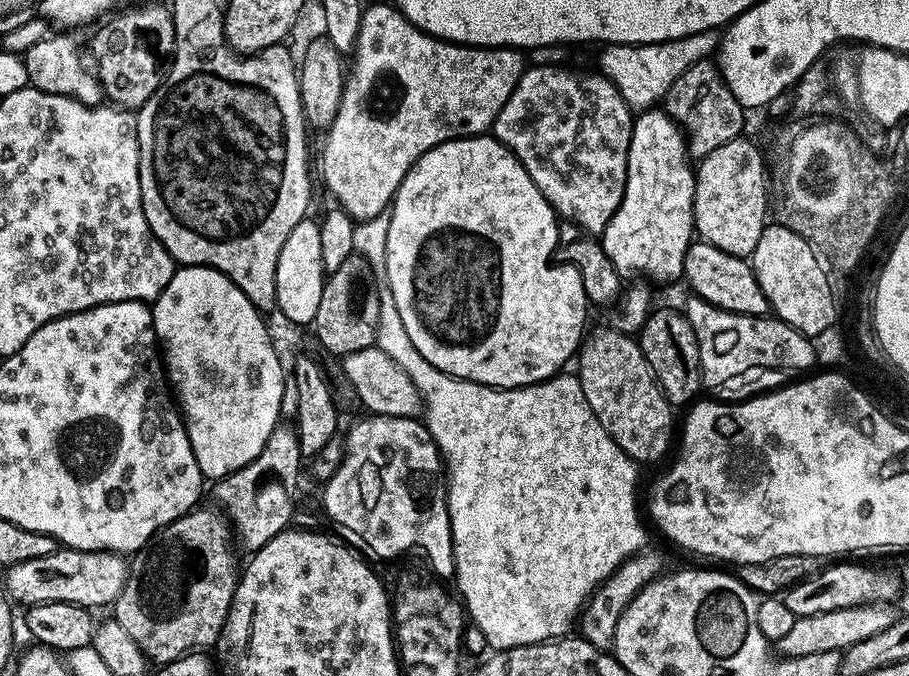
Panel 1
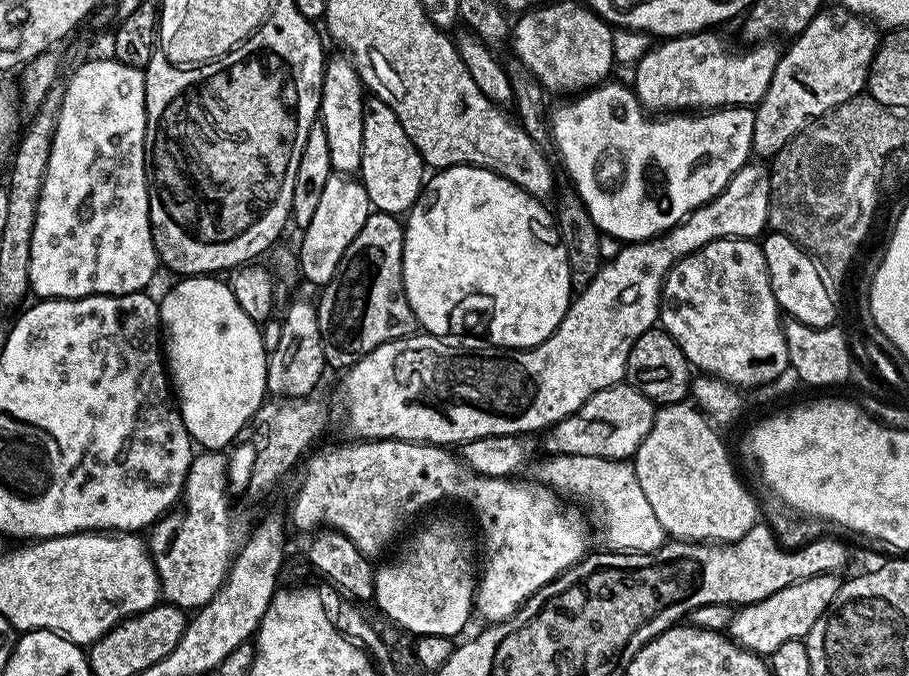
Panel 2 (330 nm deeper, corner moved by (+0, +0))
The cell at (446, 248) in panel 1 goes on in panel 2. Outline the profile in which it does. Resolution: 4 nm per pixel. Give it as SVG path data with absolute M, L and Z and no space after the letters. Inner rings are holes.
M463 164L439 169L427 177L424 187L420 189L420 196L406 213L404 224L404 289L416 315L416 323L427 335L448 338L451 337L451 332L465 328L468 332L485 332L488 335L487 343L498 348L537 348L543 340L550 338L550 334L554 334L554 330L568 312L568 305L574 299L574 289L570 282L566 250L560 240L560 229L554 223L553 213L549 209L547 212L544 207L541 201L519 188L514 182L485 168Z

